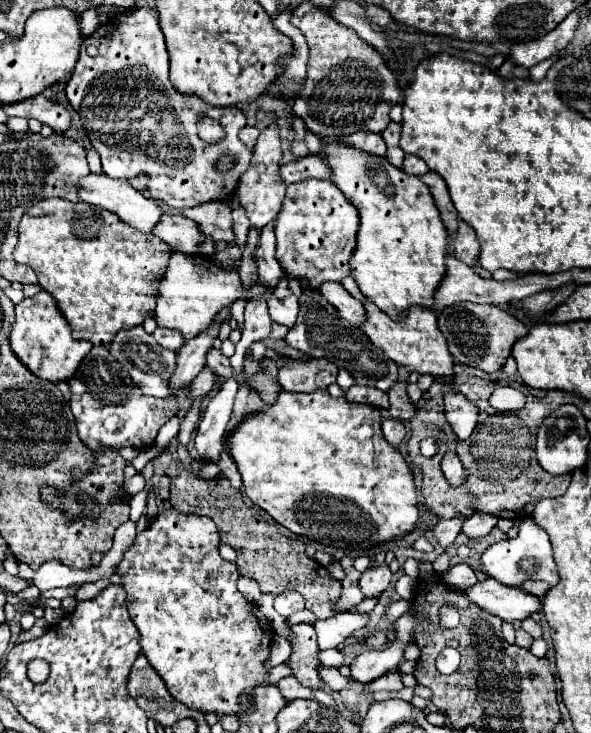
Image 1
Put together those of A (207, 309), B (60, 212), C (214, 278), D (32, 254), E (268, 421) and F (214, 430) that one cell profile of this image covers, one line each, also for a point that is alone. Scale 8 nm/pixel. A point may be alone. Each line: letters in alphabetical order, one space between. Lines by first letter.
A C
B D
E
F

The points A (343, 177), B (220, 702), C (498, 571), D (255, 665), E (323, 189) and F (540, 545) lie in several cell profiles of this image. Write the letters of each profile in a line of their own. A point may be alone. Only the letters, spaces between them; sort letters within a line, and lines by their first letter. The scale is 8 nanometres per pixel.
A
B D
C F
E

